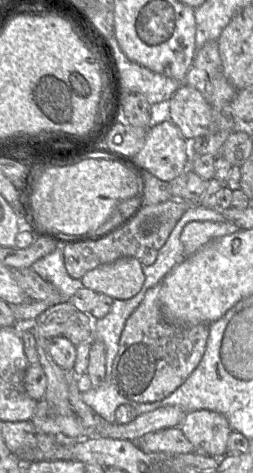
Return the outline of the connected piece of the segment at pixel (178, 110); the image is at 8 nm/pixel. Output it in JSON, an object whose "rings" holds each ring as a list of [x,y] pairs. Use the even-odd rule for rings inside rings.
{"rings":[[[182,84],[169,99],[171,121],[188,141],[210,130],[212,107],[194,87]]]}

